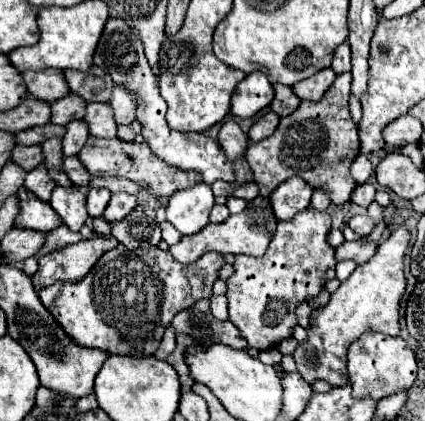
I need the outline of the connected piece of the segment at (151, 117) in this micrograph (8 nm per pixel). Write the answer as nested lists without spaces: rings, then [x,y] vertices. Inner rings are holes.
[[[108,19],[100,43],[96,47],[96,55],[94,55],[94,65],[102,67],[118,85],[124,85],[128,91],[132,91],[138,99],[138,121],[142,123],[142,135],[146,137],[146,143],[150,145],[150,149],[168,165],[184,169],[184,171],[200,171],[204,175],[204,181],[210,185],[216,179],[228,181],[228,183],[236,183],[236,175],[234,175],[234,165],[230,159],[226,159],[220,143],[204,133],[180,133],[180,131],[172,131],[166,123],[166,101],[162,99],[160,91],[158,91],[158,79],[152,73],[148,59],[144,55],[144,47],[142,41],[138,39],[138,35],[134,33],[134,29],[122,21],[122,19]]]

